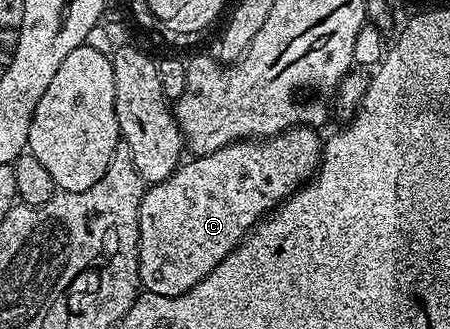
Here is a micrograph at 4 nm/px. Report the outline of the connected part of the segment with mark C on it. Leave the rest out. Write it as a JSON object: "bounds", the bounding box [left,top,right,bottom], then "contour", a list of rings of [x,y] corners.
{"bounds":[138,127,323,299],"contour":[[[293,127],[287,131],[281,131],[278,135],[267,135],[264,139],[244,139],[236,143],[230,143],[227,147],[216,149],[207,155],[199,155],[191,158],[189,161],[183,162],[178,170],[173,171],[167,179],[147,186],[144,197],[140,201],[140,213],[138,214],[138,281],[145,290],[163,295],[171,299],[180,293],[184,293],[188,289],[192,289],[192,285],[196,285],[204,277],[208,277],[208,273],[212,273],[212,269],[216,269],[216,265],[220,265],[220,261],[224,261],[224,257],[228,257],[228,253],[232,253],[237,249],[239,243],[249,235],[251,229],[258,224],[258,220],[269,216],[279,205],[286,202],[299,187],[303,187],[305,183],[309,183],[314,177],[318,164],[322,161],[323,140],[318,140],[319,132],[313,127]]]}

